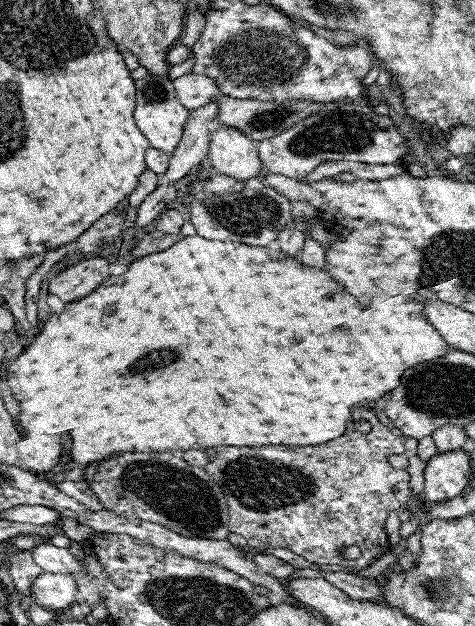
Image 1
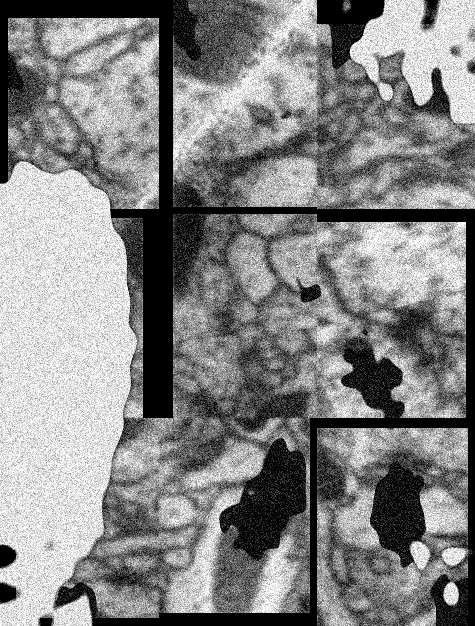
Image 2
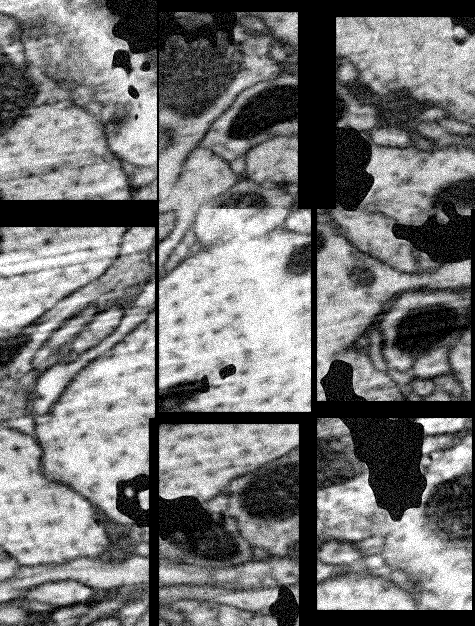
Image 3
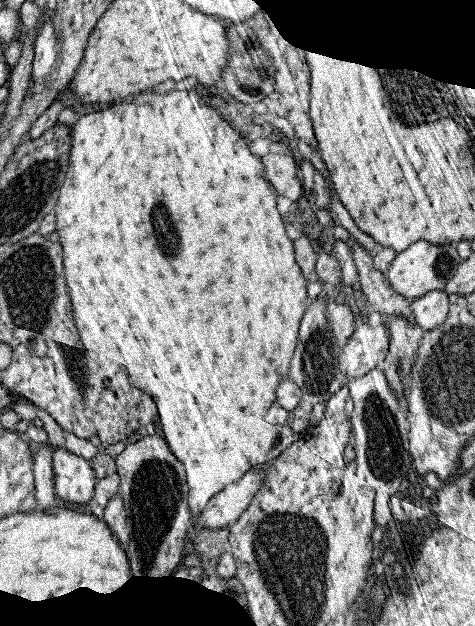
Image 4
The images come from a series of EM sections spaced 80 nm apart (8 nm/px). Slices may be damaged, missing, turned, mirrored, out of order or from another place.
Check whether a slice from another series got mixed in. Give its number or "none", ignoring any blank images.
2

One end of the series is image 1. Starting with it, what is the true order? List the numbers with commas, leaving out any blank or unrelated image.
1, 4, 3

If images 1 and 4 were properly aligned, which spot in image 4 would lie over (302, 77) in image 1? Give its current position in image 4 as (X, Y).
(436, 413)

